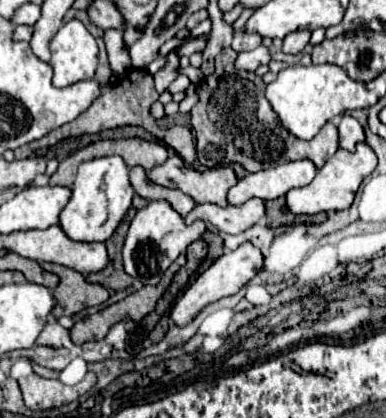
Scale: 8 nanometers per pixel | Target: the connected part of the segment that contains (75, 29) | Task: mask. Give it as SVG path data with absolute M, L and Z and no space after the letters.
M70 20L50 40L54 86L92 80L98 68L98 44L80 20Z

